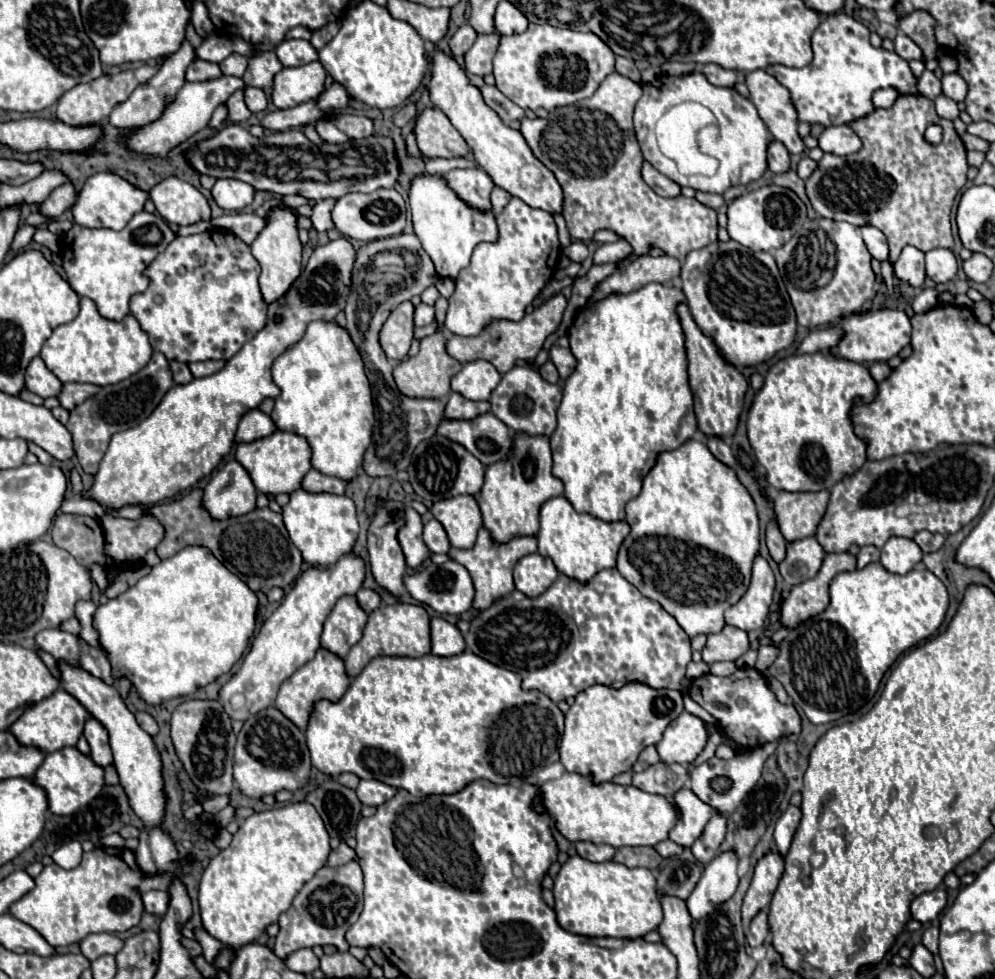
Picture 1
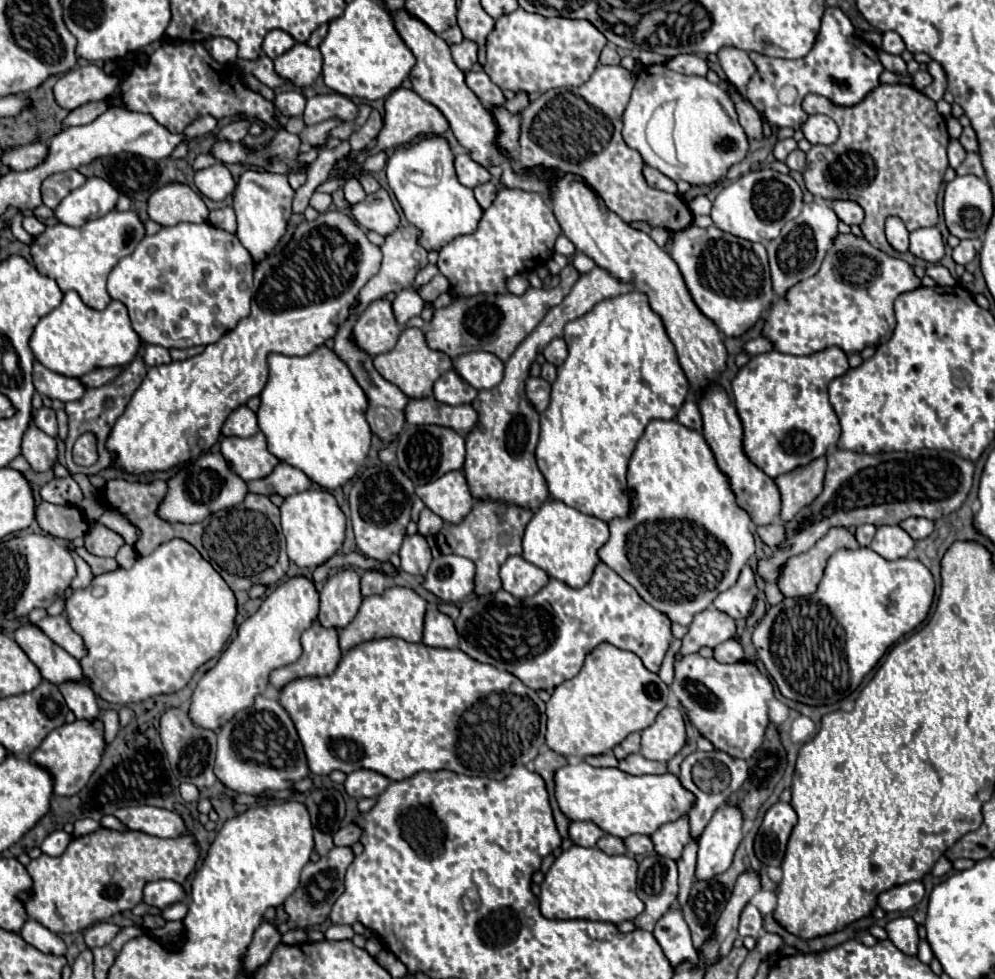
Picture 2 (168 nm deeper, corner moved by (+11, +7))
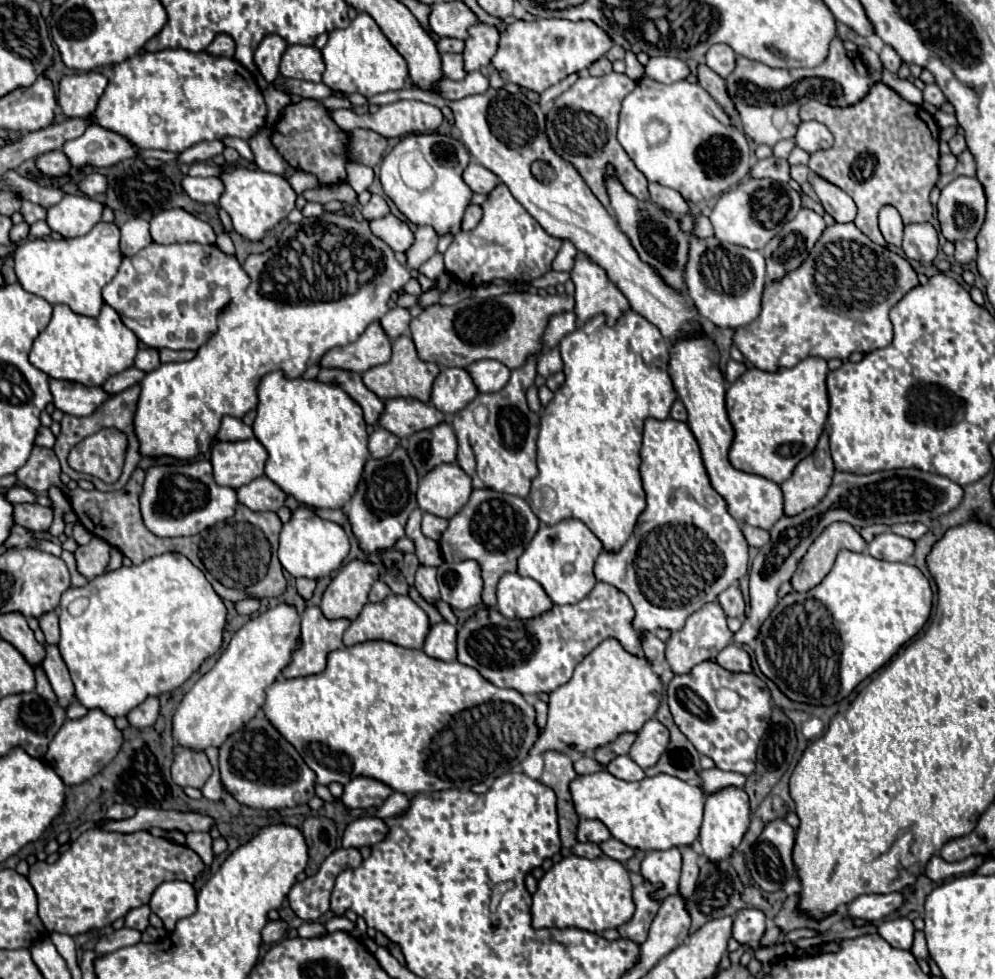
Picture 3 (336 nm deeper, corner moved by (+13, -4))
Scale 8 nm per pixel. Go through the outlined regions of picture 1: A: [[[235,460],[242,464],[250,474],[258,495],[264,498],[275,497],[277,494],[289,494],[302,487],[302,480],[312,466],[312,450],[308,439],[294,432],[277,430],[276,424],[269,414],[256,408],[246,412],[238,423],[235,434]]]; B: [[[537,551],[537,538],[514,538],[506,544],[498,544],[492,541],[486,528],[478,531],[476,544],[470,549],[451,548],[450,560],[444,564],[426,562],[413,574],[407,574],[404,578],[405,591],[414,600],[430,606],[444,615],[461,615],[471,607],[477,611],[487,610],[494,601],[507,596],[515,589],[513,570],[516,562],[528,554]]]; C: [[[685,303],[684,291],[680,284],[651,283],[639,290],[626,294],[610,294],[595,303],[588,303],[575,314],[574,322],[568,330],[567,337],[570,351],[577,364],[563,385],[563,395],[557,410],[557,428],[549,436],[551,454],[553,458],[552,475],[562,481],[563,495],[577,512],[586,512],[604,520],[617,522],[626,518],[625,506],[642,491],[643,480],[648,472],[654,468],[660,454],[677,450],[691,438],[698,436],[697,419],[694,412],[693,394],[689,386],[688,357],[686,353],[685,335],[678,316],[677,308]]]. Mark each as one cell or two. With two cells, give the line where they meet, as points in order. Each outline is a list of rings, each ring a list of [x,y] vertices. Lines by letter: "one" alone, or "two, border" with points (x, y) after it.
A: two, border (276, 428), (272, 433), (264, 437), (248, 442), (236, 443)
B: two, border (450, 559), (458, 562), (471, 578), (474, 589), (472, 606)
C: one

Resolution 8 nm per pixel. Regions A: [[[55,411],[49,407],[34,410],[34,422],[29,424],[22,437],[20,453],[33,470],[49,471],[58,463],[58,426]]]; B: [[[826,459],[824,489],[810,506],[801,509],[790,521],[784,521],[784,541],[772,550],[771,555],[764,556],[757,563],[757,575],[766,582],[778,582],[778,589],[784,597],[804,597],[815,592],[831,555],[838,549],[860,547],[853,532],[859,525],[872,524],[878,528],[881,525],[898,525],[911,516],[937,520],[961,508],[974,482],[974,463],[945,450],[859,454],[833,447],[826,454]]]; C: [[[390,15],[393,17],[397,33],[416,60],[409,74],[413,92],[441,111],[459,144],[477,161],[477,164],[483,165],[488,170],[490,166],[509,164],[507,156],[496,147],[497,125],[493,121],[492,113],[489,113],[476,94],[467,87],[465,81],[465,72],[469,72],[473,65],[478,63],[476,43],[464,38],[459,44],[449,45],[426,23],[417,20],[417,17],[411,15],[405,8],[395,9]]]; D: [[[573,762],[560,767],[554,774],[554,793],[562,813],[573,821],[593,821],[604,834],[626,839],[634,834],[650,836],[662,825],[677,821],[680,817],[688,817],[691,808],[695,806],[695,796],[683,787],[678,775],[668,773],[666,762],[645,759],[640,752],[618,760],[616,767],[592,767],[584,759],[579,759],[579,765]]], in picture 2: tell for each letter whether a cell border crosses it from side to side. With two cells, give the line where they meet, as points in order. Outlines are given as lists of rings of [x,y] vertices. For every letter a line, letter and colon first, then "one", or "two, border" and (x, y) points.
A: two, border (34, 422), (39, 428), (55, 438)
B: two, border (852, 531), (841, 525), (833, 526), (808, 549), (791, 556), (780, 568), (778, 581)
C: two, border (450, 45), (452, 60), (464, 72)
D: two, border (616, 767), (635, 775), (667, 772)

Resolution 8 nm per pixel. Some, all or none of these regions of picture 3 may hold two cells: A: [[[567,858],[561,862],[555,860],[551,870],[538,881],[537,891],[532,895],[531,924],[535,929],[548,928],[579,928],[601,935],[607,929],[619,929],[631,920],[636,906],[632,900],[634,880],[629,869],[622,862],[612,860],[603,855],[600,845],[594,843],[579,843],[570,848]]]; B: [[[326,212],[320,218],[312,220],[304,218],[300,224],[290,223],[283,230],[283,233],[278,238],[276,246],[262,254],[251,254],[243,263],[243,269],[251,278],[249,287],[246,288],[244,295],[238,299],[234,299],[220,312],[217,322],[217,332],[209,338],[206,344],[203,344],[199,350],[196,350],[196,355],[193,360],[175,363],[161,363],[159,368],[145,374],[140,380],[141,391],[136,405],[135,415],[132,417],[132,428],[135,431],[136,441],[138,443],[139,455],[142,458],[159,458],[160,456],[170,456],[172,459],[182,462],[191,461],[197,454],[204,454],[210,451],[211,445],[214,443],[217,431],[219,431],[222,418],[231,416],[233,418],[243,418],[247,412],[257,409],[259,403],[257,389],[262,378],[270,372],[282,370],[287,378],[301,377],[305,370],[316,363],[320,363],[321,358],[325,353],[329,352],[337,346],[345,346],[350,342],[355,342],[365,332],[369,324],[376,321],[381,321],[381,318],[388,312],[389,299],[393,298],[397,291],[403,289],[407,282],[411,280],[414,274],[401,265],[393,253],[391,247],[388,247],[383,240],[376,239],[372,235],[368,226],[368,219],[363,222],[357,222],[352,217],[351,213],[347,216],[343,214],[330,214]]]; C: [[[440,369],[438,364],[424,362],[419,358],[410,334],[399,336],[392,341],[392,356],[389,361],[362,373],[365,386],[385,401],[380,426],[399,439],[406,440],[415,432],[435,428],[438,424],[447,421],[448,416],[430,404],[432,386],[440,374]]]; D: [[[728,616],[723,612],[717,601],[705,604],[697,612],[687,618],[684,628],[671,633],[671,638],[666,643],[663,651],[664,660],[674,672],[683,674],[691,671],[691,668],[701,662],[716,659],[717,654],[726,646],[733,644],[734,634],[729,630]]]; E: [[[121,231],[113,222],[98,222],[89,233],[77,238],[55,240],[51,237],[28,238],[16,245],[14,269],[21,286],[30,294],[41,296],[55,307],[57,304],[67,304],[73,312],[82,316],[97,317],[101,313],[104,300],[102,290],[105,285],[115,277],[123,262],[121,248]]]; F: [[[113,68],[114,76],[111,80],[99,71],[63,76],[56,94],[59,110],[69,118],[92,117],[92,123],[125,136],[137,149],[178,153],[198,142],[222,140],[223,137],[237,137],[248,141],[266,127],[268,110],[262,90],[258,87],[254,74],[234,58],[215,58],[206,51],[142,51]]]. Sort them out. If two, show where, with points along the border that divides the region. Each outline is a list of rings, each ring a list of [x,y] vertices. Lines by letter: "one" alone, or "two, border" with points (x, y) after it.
A: two, border (568, 853), (590, 858), (604, 855)
B: one
C: two, border (385, 401), (389, 398), (408, 396), (429, 403)
D: one
E: one
F: two, border (110, 80), (97, 102), (92, 117)

